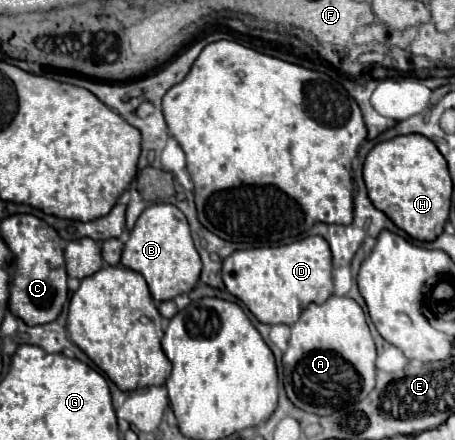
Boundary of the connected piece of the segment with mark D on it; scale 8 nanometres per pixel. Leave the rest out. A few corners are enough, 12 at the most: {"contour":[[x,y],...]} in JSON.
{"contour":[[322,237],[236,251],[222,281],[260,323],[334,293]]}

